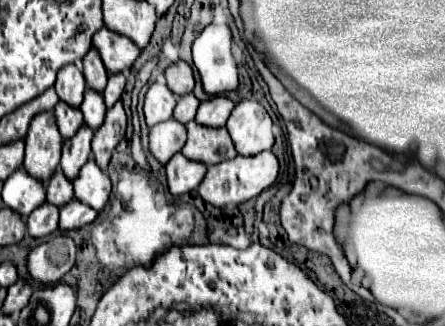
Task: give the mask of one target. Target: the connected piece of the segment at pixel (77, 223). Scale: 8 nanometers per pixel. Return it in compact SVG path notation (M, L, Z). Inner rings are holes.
M72 200L64 208L60 208L60 230L76 230L90 222L94 222L96 212L78 200Z

